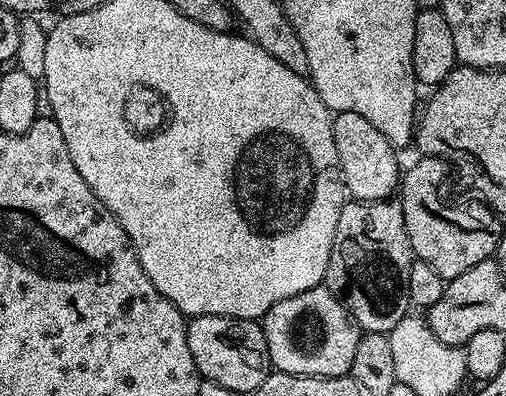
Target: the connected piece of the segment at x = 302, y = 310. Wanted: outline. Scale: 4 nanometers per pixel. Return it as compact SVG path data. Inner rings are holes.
M325 285L313 286L272 304L260 325L268 340L270 365L275 371L313 378L349 375L360 330L354 319L346 313L341 300Z

